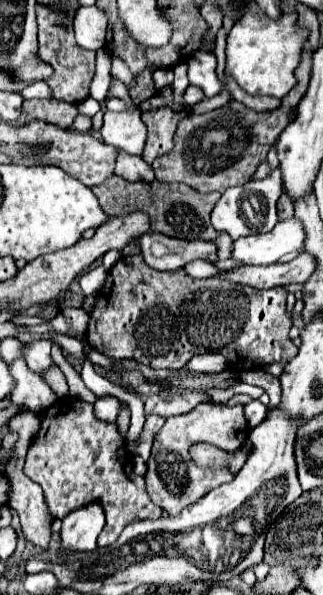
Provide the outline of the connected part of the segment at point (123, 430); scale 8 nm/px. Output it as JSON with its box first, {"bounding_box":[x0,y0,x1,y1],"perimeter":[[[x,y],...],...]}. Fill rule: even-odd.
{"bounding_box":[117,403,130,439],"perimeter":[[[124,403],[122,404],[122,409],[117,418],[117,425],[119,425],[119,433],[123,435],[123,439],[127,439],[127,429],[129,429],[130,422],[130,410]]]}

